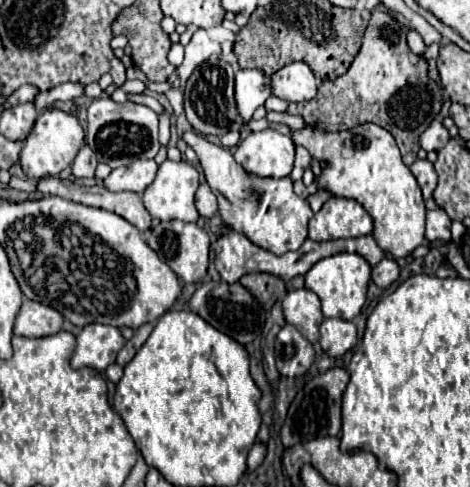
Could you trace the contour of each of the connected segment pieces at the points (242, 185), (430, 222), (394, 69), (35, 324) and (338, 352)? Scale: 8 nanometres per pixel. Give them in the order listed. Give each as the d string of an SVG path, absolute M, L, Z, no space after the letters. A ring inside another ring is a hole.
M185 132L183 140L197 152L205 178L217 196L219 214L227 226L231 226L233 230L239 230L249 240L253 240L261 248L271 250L275 254L283 254L283 252L301 248L303 240L307 238L307 222L313 216L313 210L309 208L306 199L295 194L293 180L289 176L279 178L279 180L257 178L253 174L247 174L235 162L229 148L211 144L201 134L195 134L195 132ZM273 194L277 194L277 198L273 198ZM273 200L277 200L277 202L273 202ZM291 202L293 202L293 208L291 208Z
M443 208L427 212L427 240L429 242L449 242L451 240L451 220Z
M373 10L363 36L363 46L349 70L335 80L325 80L313 100L291 102L287 114L301 116L307 126L323 132L351 130L367 122L379 124L393 134L403 162L411 166L421 148L419 136L441 112L441 104L443 96L437 82L427 76L425 58L415 56L407 46L407 30L385 10Z
M29 298L23 300L19 316L15 320L15 336L27 338L43 338L57 334L63 326L63 316L51 306L43 306L41 302L33 302Z
M325 318L321 322L321 348L327 356L343 356L357 344L357 328L349 320Z

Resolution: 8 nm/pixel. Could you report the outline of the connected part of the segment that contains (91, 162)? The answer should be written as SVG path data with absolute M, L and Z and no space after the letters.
M83 146L73 162L73 176L81 178L81 180L91 180L95 176L95 168L97 168L97 158L95 152L89 146Z

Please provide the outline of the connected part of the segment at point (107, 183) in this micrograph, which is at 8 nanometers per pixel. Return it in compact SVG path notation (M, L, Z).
M137 160L127 166L119 166L111 170L111 174L103 180L103 186L111 192L137 192L143 194L143 190L155 180L157 164L155 160Z

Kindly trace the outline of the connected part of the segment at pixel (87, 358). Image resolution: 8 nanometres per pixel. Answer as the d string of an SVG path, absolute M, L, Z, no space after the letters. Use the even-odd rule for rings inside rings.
M87 324L77 334L77 348L71 356L71 366L89 366L103 372L109 364L115 362L115 356L123 344L125 338L121 336L119 328L107 324Z

